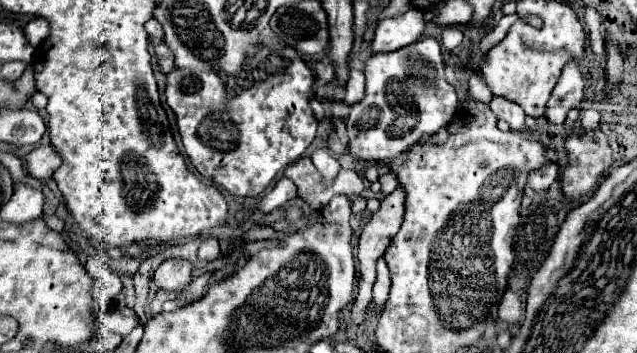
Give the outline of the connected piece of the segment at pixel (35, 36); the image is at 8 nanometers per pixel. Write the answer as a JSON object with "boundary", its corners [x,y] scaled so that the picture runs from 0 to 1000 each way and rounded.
{"boundary":[[[50,54],[41,76],[38,76],[38,99],[47,116],[50,133],[60,133],[72,105],[75,105],[78,82],[75,82],[75,59],[72,54]]]}

